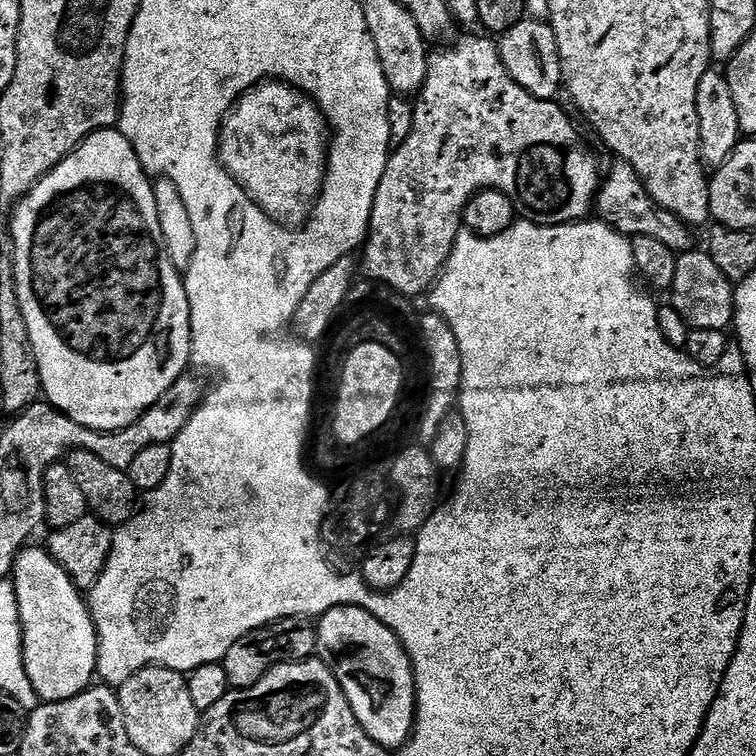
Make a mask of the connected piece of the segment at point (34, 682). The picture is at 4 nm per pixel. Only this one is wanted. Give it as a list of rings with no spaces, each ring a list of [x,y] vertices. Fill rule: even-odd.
[[[25,547],[24,551],[18,553],[10,579],[16,591],[16,605],[20,615],[26,678],[30,678],[30,686],[36,691],[37,701],[53,704],[82,694],[93,683],[97,675],[96,663],[100,657],[98,638],[92,616],[88,612],[88,601],[81,589],[77,588],[76,581],[68,577],[66,570],[62,570],[62,566],[58,566],[58,562],[43,547],[32,547]]]

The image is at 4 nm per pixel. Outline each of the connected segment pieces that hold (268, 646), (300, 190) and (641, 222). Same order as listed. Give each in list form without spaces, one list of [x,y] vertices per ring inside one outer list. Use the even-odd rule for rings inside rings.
[[[291,616],[285,620],[277,620],[274,624],[267,624],[265,628],[254,630],[230,650],[226,650],[223,658],[229,689],[249,688],[257,684],[263,676],[274,666],[288,664],[292,660],[310,660],[316,656],[316,625],[311,619]]]
[[[283,82],[255,84],[250,91],[242,93],[220,128],[220,164],[224,167],[224,176],[244,192],[244,200],[248,200],[252,208],[260,208],[271,220],[285,226],[303,225],[316,207],[328,172],[328,131],[328,122],[320,107],[304,92]],[[276,172],[280,172],[281,182],[288,184],[288,192],[276,192]]]
[[[617,159],[615,163],[616,165],[609,170],[608,176],[606,172],[596,193],[595,215],[611,226],[614,231],[621,232],[623,236],[655,238],[656,241],[670,246],[670,250],[677,254],[693,251],[693,229],[652,201],[652,195],[648,193],[646,186],[641,182],[634,166],[630,166],[621,159]]]

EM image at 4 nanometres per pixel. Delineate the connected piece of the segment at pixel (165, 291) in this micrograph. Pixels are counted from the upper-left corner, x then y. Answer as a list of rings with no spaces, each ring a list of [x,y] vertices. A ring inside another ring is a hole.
[[[104,128],[88,136],[54,170],[45,174],[31,190],[15,201],[12,212],[12,265],[18,290],[18,302],[22,306],[22,318],[26,318],[26,330],[30,330],[30,342],[34,350],[36,368],[40,372],[43,395],[76,396],[74,418],[82,426],[95,432],[117,432],[129,428],[136,419],[174,386],[180,376],[189,371],[192,358],[192,327],[190,326],[190,302],[184,289],[181,269],[170,262],[166,246],[162,242],[162,230],[158,223],[158,209],[154,207],[153,181],[138,162],[138,154],[130,142],[116,128]]]

